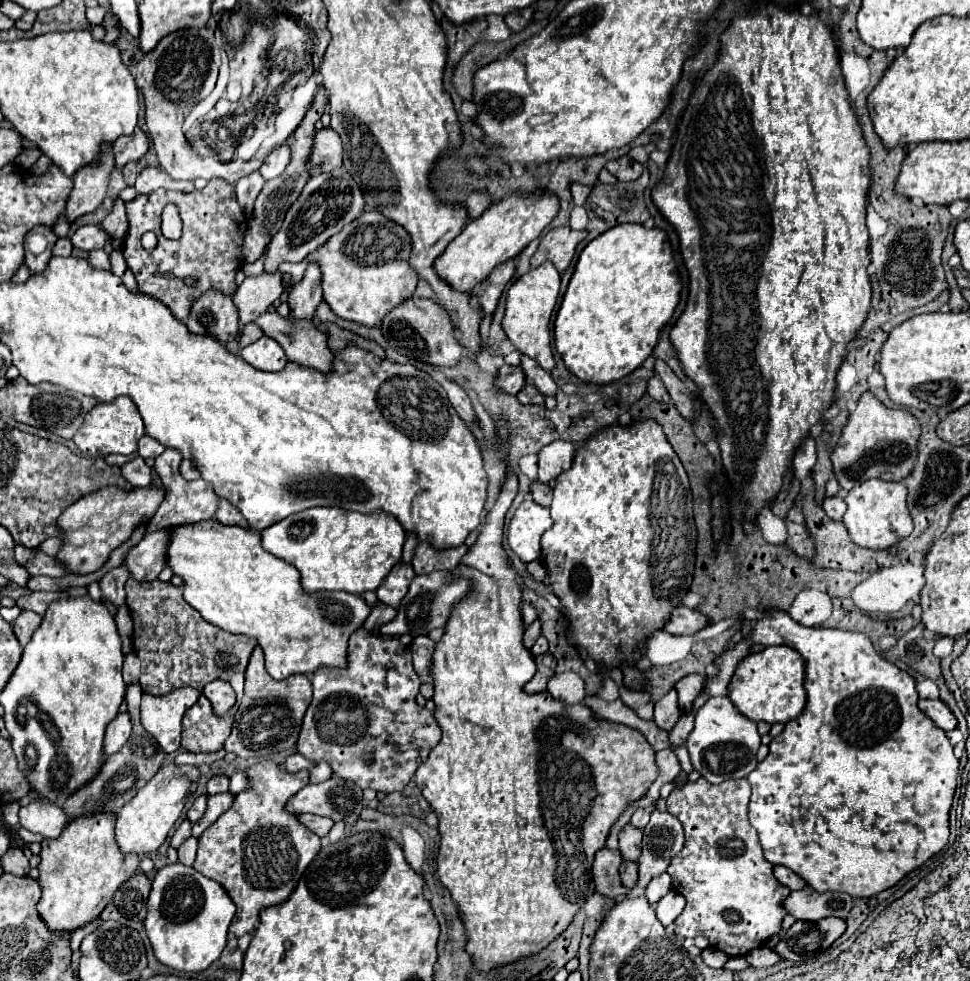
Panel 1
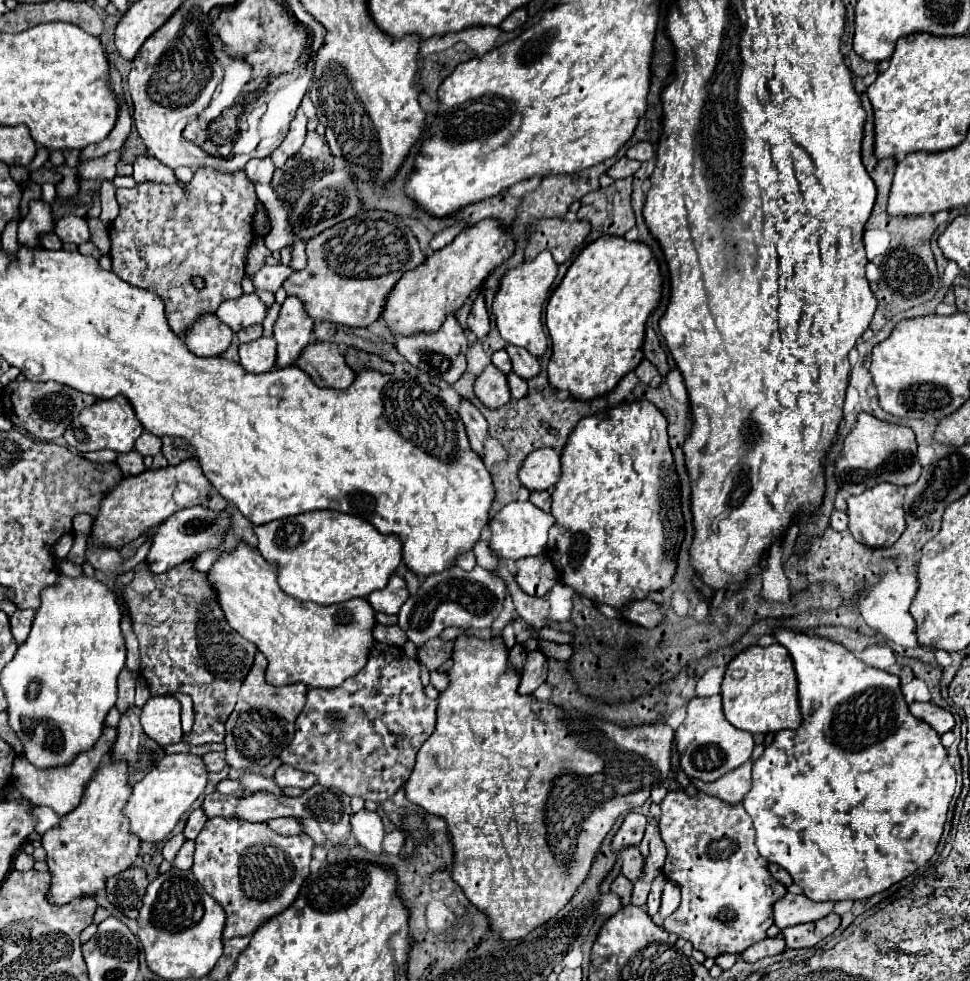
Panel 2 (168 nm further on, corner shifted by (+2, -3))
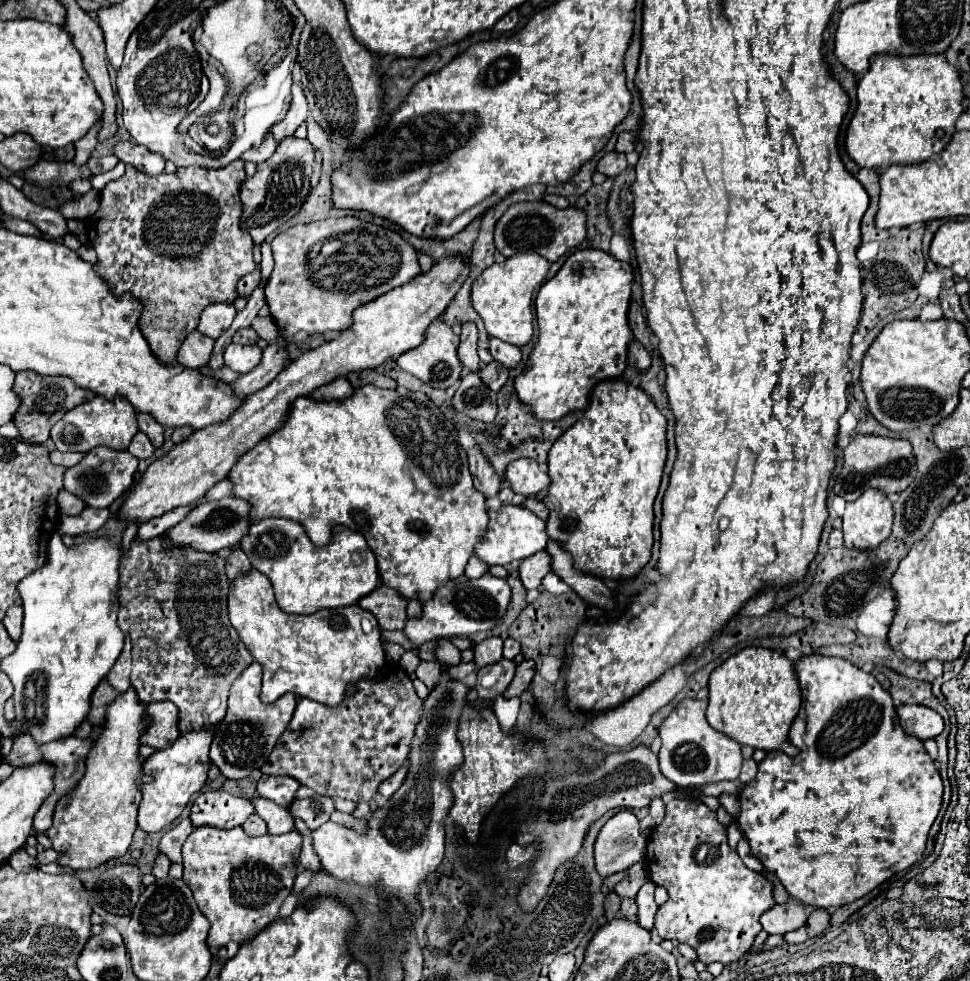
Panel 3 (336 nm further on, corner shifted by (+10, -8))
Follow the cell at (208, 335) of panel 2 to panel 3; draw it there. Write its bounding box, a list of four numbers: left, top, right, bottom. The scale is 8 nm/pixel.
[176,331,214,369]

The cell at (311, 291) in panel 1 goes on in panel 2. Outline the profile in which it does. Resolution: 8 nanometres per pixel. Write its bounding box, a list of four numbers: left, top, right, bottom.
[274,296,314,368]

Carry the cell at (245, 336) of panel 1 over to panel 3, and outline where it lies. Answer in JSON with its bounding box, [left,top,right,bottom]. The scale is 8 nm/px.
[234,327,258,345]

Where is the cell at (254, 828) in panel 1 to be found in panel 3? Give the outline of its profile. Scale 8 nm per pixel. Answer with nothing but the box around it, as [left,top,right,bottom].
[182,827,302,949]

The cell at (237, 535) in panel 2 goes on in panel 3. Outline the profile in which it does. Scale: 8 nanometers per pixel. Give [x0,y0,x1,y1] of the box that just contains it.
[226,549,252,581]

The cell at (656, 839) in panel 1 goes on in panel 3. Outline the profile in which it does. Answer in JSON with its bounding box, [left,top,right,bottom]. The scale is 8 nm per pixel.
[620,899,638,921]

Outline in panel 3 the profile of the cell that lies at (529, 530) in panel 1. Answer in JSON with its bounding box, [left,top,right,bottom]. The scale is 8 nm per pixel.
[476,505,548,565]

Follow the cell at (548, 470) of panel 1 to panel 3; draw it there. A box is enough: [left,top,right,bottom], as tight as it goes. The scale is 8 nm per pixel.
[506,459,550,497]

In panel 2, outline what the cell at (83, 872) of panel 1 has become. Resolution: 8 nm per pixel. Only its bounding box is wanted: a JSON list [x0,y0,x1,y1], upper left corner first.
[42,762,140,906]

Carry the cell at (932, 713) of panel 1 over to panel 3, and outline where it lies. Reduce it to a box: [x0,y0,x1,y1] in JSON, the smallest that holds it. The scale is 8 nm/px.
[896,705,944,741]

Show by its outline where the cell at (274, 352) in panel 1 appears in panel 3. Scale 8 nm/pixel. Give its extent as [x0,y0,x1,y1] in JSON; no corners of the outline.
[224,343,262,373]

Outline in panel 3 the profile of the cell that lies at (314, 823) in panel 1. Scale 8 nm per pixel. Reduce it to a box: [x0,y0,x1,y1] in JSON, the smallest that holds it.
[240,813,268,835]

